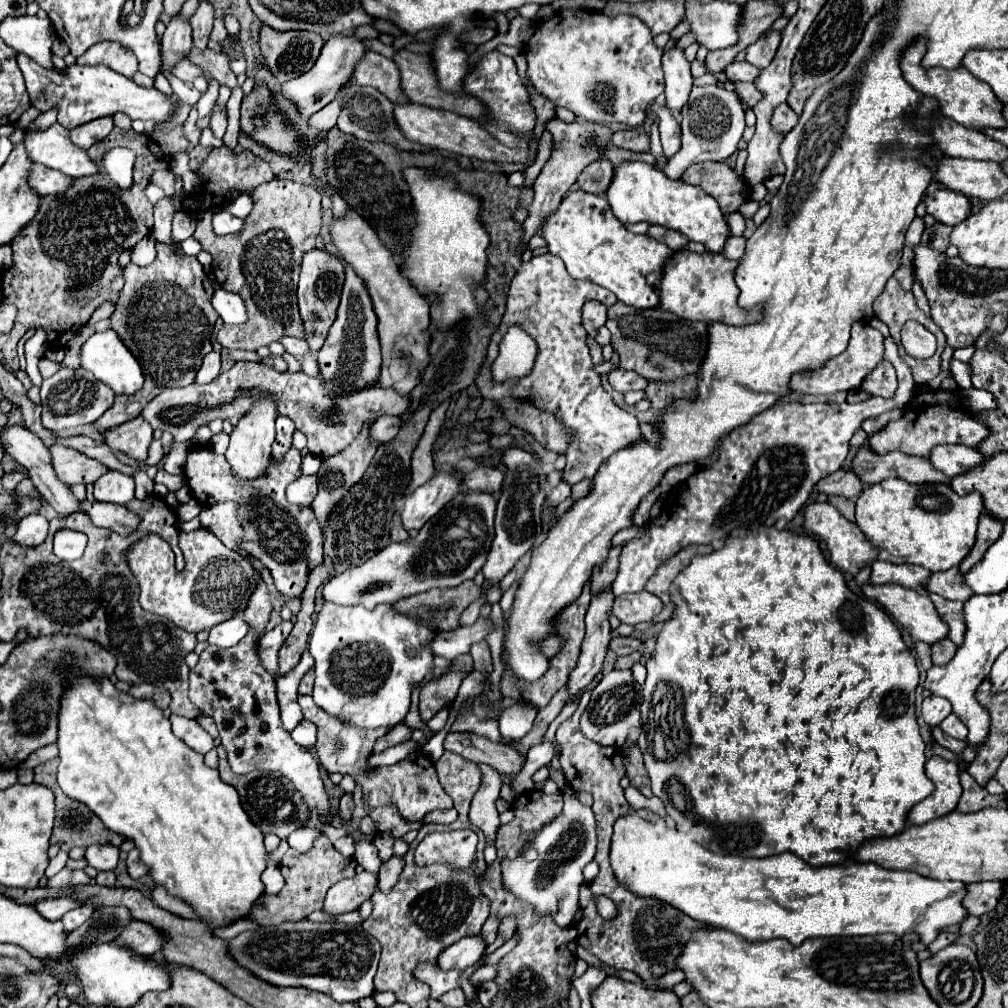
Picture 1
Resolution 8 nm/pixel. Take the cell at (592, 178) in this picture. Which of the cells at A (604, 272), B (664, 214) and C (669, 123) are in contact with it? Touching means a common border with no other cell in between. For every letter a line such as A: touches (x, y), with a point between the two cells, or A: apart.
A: touches (588, 192)
B: touches (611, 180)
C: apart

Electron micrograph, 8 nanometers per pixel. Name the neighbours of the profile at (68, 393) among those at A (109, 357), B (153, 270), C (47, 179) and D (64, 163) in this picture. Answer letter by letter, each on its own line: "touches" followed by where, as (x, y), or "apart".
A: touches (99, 380)
B: touches (107, 409)
C: apart
D: apart

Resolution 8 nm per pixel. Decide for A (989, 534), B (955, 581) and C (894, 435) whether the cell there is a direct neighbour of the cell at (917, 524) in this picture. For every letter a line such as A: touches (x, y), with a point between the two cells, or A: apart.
A: touches (975, 540)
B: touches (945, 570)
C: apart

